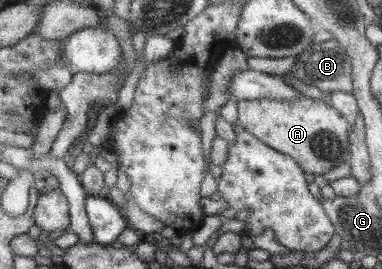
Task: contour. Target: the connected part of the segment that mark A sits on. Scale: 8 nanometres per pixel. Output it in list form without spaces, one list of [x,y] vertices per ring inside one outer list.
[[[300,95],[295,100],[239,99],[236,105],[237,123],[243,130],[269,148],[290,156],[309,174],[325,174],[334,166],[349,160],[349,131],[355,130],[352,123],[327,101]]]

